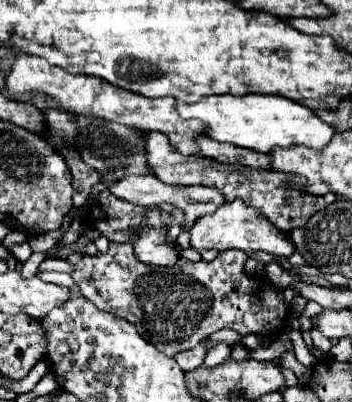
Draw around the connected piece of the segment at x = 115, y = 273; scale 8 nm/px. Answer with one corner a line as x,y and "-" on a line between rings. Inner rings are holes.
110,243
108,253
84,255
76,265
64,259
46,257
40,263
40,271
62,271
72,275
80,291
98,309
130,321
132,325
136,325
138,333
144,339
152,341
156,349
160,349
168,357
174,357
176,353
192,349
192,345
202,343
208,335
216,333
218,329
234,329
240,335
248,335
248,333
272,335
284,327
284,319
286,319
284,297
276,293
272,285
266,283
264,279
248,277
244,273
244,261
246,261
246,253
240,249
232,249
232,251
222,251
214,261
194,263
188,259
178,259
174,267
152,267
136,259
132,243

